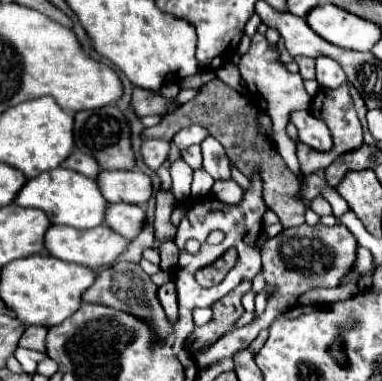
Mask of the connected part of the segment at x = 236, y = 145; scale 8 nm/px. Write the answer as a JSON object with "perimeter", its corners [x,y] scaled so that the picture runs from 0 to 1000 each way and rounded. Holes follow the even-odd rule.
{"perimeter":[[[560,207],[524,234],[524,249],[513,260],[471,276],[455,297],[429,302],[424,318],[408,333],[382,339],[377,365],[419,360],[419,365],[445,370],[476,333],[529,328],[534,339],[550,344],[550,354],[560,365],[571,365],[586,381],[586,391],[602,412],[602,428],[618,433],[644,465],[660,465],[665,449],[681,454],[681,465],[686,465],[686,517],[702,538],[702,549],[712,549],[733,570],[738,596],[743,601],[780,596],[780,591],[796,585],[796,559],[801,559],[801,538],[791,528],[770,522],[770,512],[785,496],[780,465],[764,459],[764,449],[738,423],[733,402],[723,402],[717,375],[696,354],[675,349],[675,339],[670,339],[675,333],[675,302],[681,302],[681,286],[654,260],[639,260],[623,239],[597,228],[586,213]],[[628,281],[634,281],[634,312],[628,312]]]}

